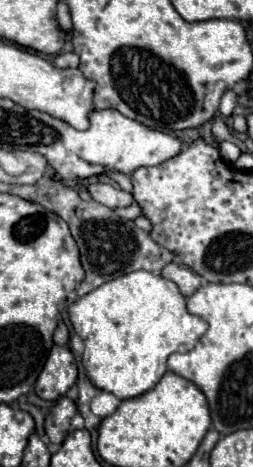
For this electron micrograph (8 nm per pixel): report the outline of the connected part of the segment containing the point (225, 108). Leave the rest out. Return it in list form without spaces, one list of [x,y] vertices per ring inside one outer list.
[[[226,92],[224,96],[222,96],[222,100],[220,100],[220,108],[218,108],[218,112],[222,114],[222,116],[232,116],[232,110],[236,108],[236,92]]]

